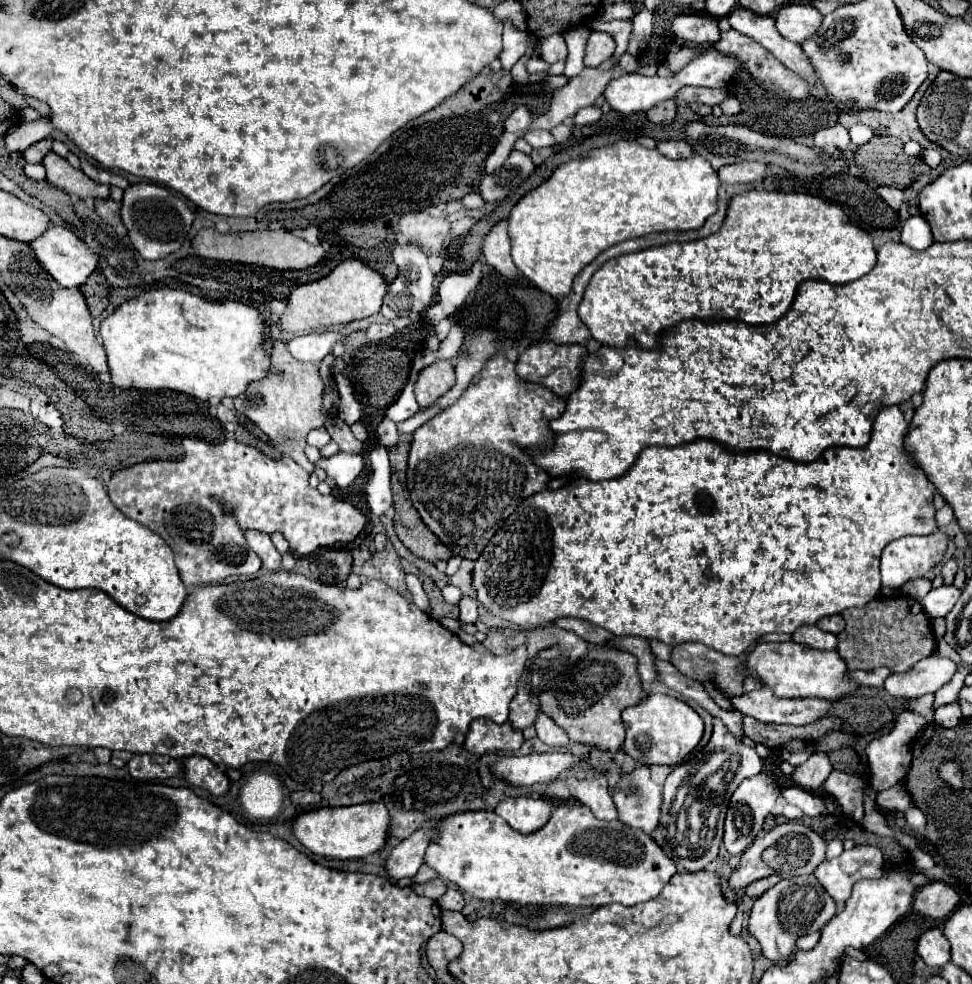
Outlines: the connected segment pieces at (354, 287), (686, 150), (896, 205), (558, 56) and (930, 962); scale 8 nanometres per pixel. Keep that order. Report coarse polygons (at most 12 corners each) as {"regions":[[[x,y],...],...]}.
{"regions":[[[361,260],[297,286],[279,324],[311,332],[369,318],[389,284]],[[659,140],[657,150],[667,158],[685,158],[693,148],[685,140]],[[879,188],[877,194],[899,210],[905,202],[903,190]],[[561,34],[539,40],[541,58],[549,64],[567,58]],[[939,928],[919,936],[917,954],[927,966],[951,960],[949,940]]]}

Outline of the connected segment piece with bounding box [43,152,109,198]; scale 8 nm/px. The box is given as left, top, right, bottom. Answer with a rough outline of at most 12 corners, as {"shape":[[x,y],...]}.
{"shape":[[55,152],[43,158],[47,180],[79,198],[109,198],[93,182]]}

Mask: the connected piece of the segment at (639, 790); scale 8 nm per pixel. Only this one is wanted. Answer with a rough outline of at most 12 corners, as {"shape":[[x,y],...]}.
{"shape":[[647,766],[621,774],[613,802],[623,824],[651,834],[661,784]]}

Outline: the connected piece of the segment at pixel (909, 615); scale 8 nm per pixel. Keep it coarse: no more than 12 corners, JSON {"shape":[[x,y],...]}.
{"shape":[[915,598],[843,610],[849,670],[905,672],[935,652]]}

